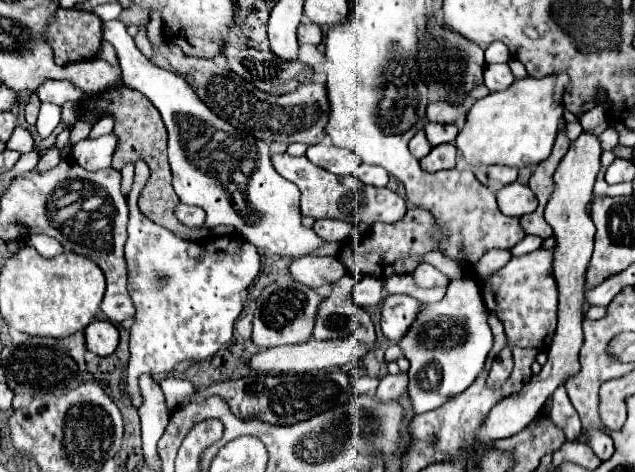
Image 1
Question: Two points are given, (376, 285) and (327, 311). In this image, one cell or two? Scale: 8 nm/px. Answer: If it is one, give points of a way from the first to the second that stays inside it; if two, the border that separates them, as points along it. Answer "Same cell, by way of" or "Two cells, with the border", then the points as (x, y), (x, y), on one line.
Two cells, with the border (357, 277), (356, 285), (354, 286), (352, 292), (352, 300), (354, 301), (354, 304), (358, 306), (358, 308), (369, 310)

